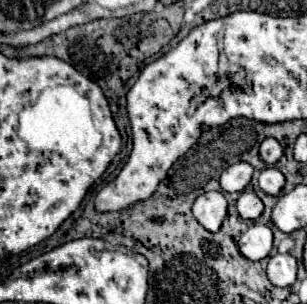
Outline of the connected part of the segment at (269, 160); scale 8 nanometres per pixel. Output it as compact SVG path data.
M266 138L266 140L260 144L260 158L262 158L268 166L276 164L276 162L282 158L282 146L278 144L278 140Z

